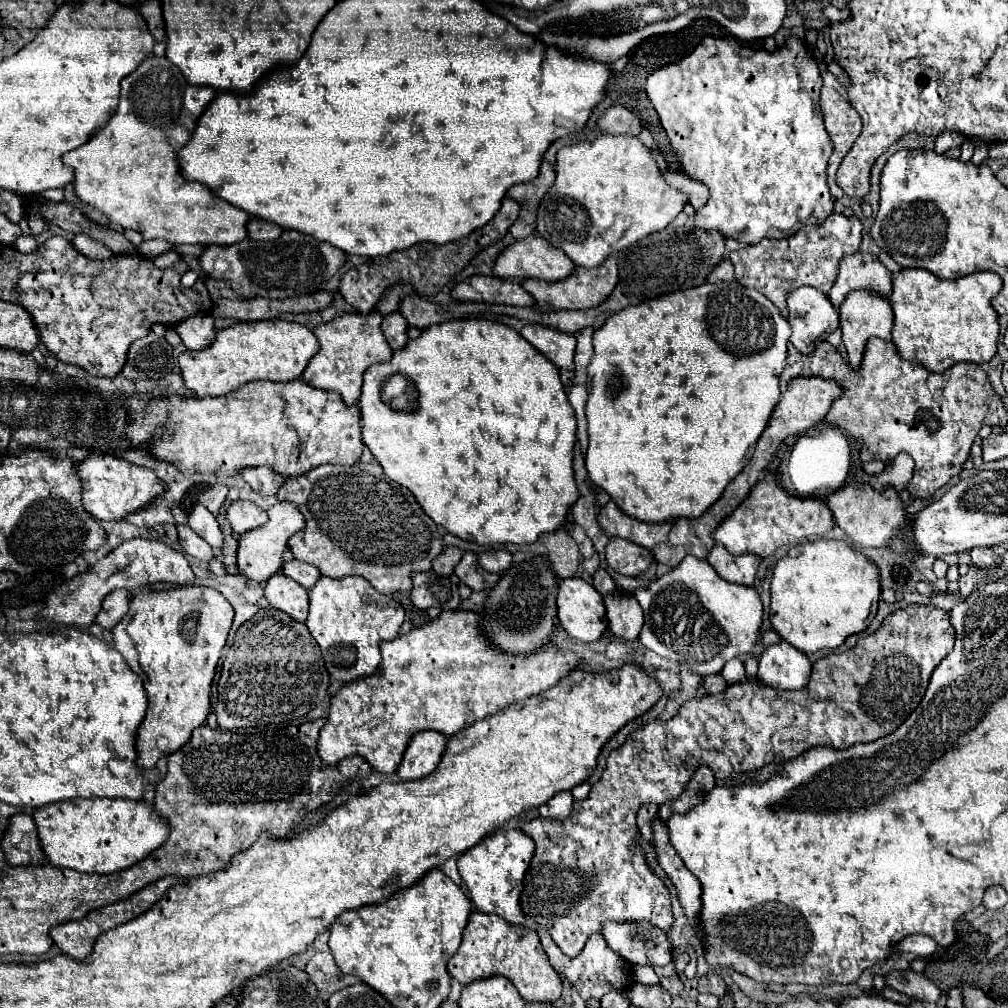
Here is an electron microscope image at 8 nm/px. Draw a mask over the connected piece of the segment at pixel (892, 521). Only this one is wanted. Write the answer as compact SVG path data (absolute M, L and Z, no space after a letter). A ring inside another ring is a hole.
M851 482L827 496L827 506L833 512L835 524L849 536L849 540L859 548L879 548L889 542L889 538L899 530L907 528L907 516L903 504L893 488L877 492L871 484Z

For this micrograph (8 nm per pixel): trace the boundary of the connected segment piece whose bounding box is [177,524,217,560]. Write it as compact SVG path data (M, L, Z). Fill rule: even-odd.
M177 524L177 532L179 532L179 544L185 550L185 554L195 556L199 560L211 560L217 556L213 552L213 548L209 548L209 544L205 540L201 540L189 526Z

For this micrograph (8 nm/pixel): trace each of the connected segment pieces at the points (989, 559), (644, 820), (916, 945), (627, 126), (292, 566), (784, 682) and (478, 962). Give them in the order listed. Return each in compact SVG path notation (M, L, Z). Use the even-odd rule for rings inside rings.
M975 548L975 550L971 550L971 560L979 568L997 568L1001 558L995 556L993 550L989 550L989 548Z
M643 804L641 808L639 808L639 812L637 812L637 828L639 828L639 832L647 838L647 840L651 840L651 820L655 818L655 814L657 814L657 810L659 810L659 806L657 804Z
M913 934L913 936L907 936L903 938L901 942L895 942L895 948L893 948L893 954L903 954L903 952L913 952L917 956L929 956L937 950L937 944L927 938L927 936L921 936L921 934Z
M609 106L603 114L603 120L597 120L597 126L605 134L631 134L637 136L641 130L641 120L635 118L625 106Z
M299 560L283 562L281 572L283 572L285 576L293 578L295 582L299 582L305 590L313 588L313 584L315 584L315 582L319 580L319 576L321 576L321 572L319 572L315 566L307 564L307 562L299 562Z
M789 644L769 646L759 660L757 678L777 690L801 690L811 676L811 662Z
M473 912L469 916L469 922L463 930L463 942L451 956L447 970L463 986L491 974L505 976L513 982L525 1002L555 1002L561 996L561 976L553 970L541 946L539 934L523 926L505 924L501 916L493 914Z

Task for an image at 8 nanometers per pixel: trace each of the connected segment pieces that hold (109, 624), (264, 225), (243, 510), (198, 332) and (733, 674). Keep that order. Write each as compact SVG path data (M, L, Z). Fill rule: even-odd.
M117 590L117 592L109 592L103 600L103 608L97 614L97 624L111 630L125 614L129 608L129 598L127 598L127 590Z
M251 218L247 224L247 238L249 240L275 240L277 236L281 236L281 228L277 228L275 224L269 224L265 220L257 220Z
M235 500L227 508L227 520L229 520L233 532L245 534L245 532L265 524L267 522L267 512L263 508L259 508L257 504L253 504L253 502Z
M189 316L175 324L175 332L181 336L187 350L203 350L215 340L211 316Z
M736 658L731 659L723 667L722 676L728 684L743 681L746 678L744 665Z

